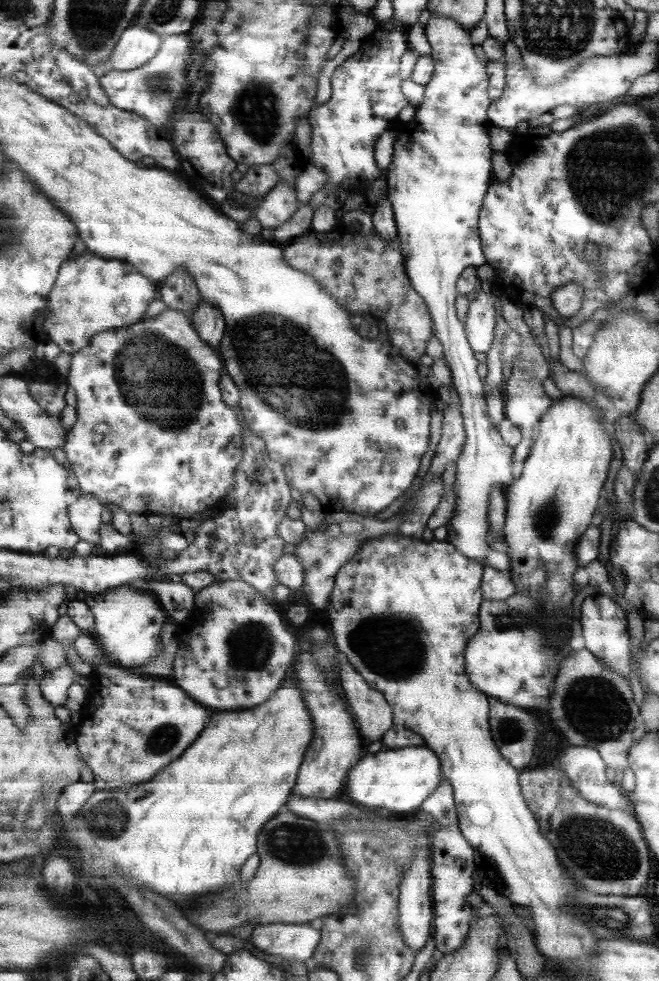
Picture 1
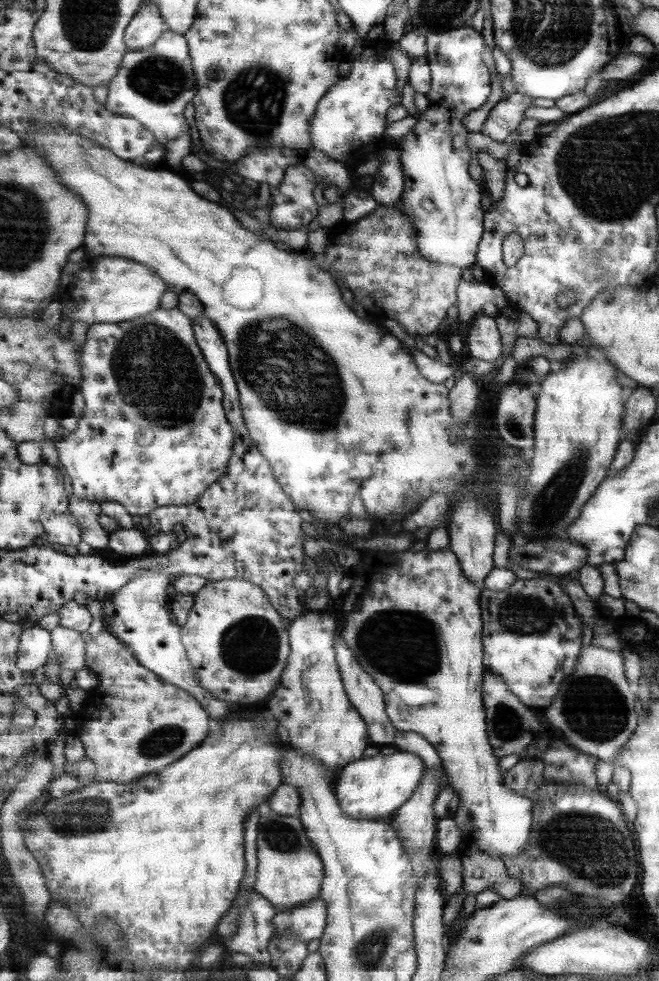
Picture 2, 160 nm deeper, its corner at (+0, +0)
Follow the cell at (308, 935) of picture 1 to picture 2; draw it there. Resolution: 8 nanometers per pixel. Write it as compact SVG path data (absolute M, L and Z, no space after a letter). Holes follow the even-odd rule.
M321 898L285 909L274 918L276 934L293 933L307 942L321 938L328 919L327 903Z

